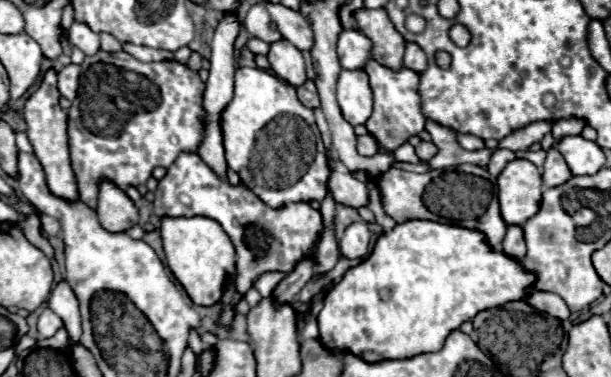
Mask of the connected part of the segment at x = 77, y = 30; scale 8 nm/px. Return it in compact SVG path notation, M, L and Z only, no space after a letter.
M74 23L68 31L68 39L86 55L94 55L96 51L100 51L100 37L94 31L90 31L90 27L86 27L84 23Z

